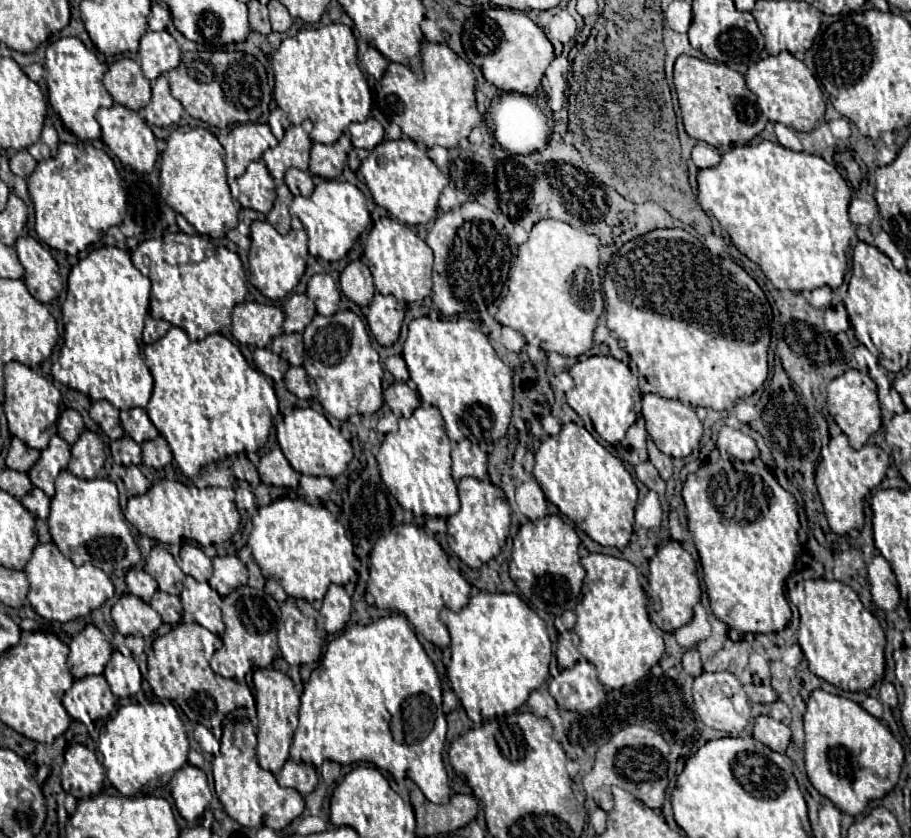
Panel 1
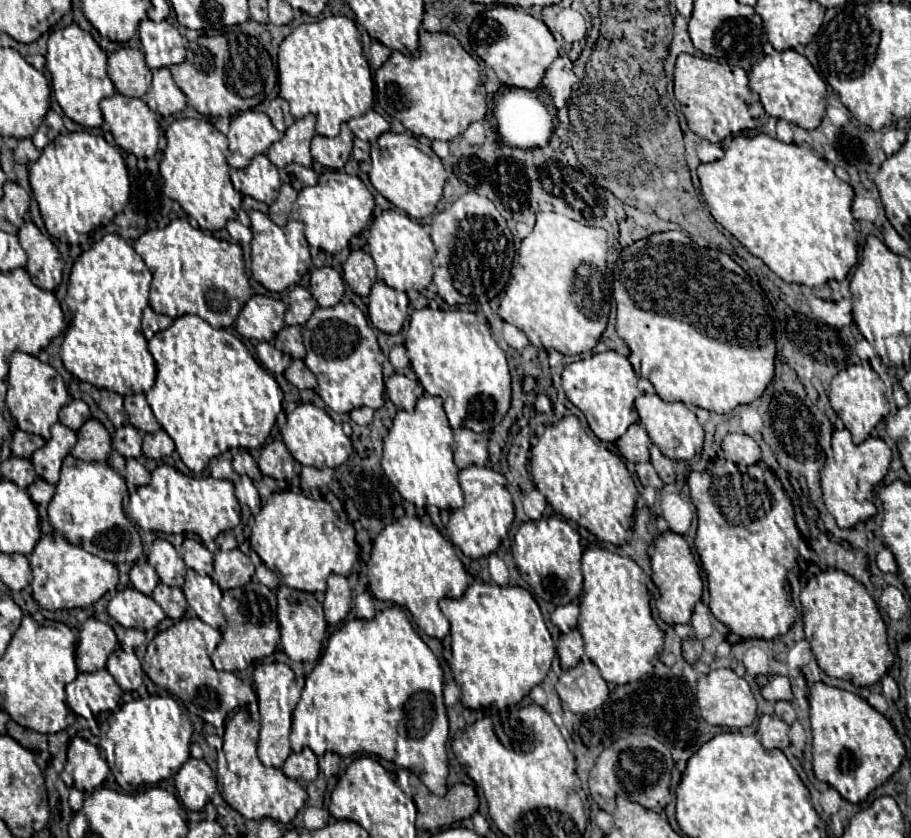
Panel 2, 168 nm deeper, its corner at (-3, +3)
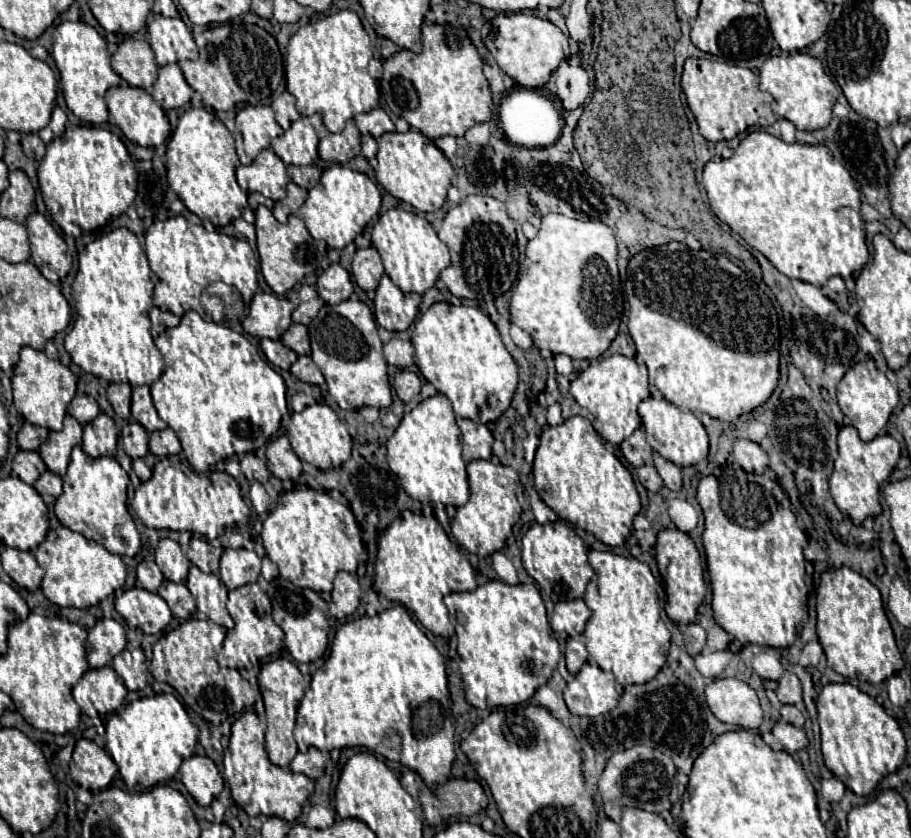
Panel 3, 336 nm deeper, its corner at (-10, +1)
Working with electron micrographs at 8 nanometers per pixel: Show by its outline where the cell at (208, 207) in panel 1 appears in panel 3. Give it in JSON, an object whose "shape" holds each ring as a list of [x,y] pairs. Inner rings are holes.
{"shape":[[[190,109],[180,117],[176,131],[166,144],[167,180],[172,191],[204,225],[224,227],[236,217],[242,217],[242,209],[248,205],[248,193],[238,187],[237,165],[234,137],[220,119],[206,109]]]}

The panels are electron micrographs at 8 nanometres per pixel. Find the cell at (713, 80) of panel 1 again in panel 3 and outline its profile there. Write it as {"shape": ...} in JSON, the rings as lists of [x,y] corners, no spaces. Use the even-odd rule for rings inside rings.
{"shape":[[[686,59],[682,73],[682,91],[686,95],[690,111],[698,121],[700,133],[712,143],[730,141],[750,127],[768,127],[776,121],[770,107],[770,97],[758,87],[758,75],[744,67],[712,59]]]}

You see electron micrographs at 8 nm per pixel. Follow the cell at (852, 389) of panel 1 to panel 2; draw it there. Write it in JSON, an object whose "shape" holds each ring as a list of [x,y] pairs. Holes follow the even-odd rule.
{"shape":[[[851,365],[843,371],[839,371],[831,379],[831,391],[829,401],[835,413],[843,419],[845,427],[851,431],[853,441],[861,443],[869,437],[869,433],[875,429],[875,425],[889,413],[889,403],[885,399],[885,385],[881,377],[873,371],[871,365]]]}

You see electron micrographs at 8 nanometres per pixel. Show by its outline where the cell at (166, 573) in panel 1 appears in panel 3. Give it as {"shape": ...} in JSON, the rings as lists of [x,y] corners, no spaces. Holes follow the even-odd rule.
{"shape":[[[162,539],[156,547],[156,565],[162,569],[164,577],[174,583],[184,583],[188,577],[190,561],[182,553],[180,545],[172,539]]]}

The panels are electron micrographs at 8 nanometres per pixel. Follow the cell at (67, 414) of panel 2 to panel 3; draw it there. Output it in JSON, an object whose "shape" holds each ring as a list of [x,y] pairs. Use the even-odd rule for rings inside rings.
{"shape":[[[76,395],[68,407],[68,415],[72,415],[80,425],[90,423],[100,413],[98,403],[90,395]]]}

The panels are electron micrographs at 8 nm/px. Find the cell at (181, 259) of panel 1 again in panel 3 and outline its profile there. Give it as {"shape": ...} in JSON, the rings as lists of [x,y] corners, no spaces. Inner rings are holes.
{"shape":[[[182,215],[156,221],[146,231],[144,249],[150,269],[158,278],[152,295],[153,305],[178,317],[182,317],[186,311],[202,313],[200,295],[212,281],[236,285],[240,293],[246,293],[246,303],[250,303],[257,292],[258,259],[250,245],[236,237],[222,235],[218,230],[210,233],[202,224],[190,223]]]}

